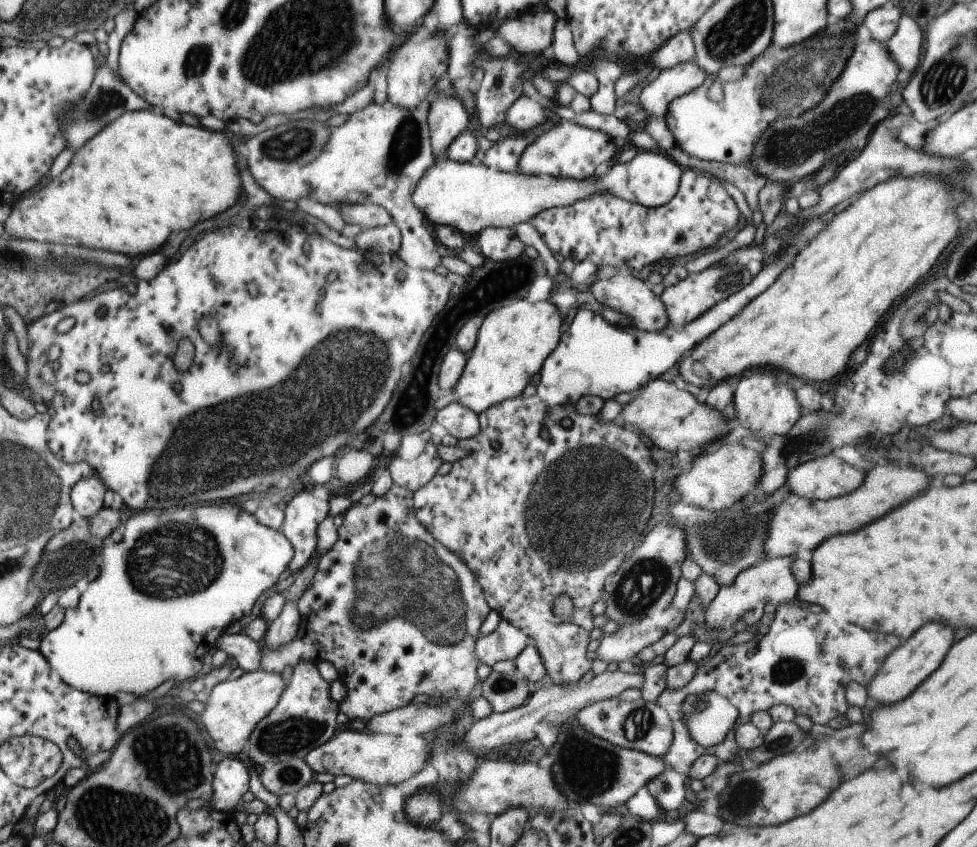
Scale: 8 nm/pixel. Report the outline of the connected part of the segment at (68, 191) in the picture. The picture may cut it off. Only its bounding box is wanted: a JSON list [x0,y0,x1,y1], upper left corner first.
[4,106,241,257]

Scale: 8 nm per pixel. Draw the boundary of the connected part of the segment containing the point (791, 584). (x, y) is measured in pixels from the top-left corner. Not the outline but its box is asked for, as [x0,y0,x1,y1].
[704,555,799,631]

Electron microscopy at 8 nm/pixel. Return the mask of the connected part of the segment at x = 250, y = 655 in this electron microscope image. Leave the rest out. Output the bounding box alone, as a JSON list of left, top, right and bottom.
[216,632,262,674]

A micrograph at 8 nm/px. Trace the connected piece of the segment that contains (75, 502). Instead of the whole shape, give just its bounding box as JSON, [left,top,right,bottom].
[71,474,107,518]

